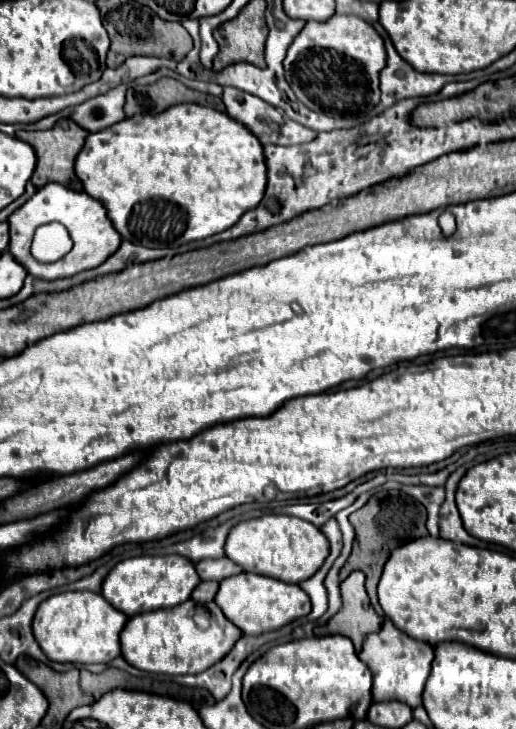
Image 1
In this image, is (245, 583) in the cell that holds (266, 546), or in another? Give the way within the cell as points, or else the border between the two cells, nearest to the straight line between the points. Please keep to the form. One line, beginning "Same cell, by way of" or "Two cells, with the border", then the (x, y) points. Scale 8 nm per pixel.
Two cells, with the border (242, 571), (253, 574), (260, 574), (263, 576), (270, 576), (271, 578), (282, 580), (283, 582), (299, 585)

